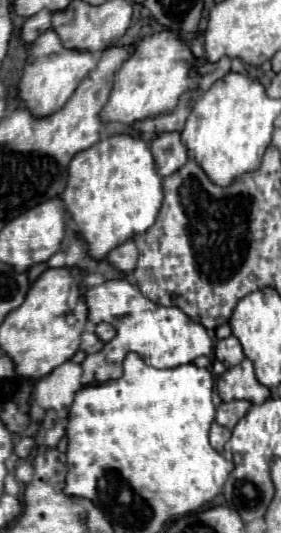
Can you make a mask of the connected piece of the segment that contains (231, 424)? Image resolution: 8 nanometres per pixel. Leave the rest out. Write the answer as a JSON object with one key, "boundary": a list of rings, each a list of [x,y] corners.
{"boundary":[[[233,400],[233,402],[223,402],[217,408],[217,424],[225,426],[225,428],[235,428],[235,424],[247,414],[247,410],[251,408],[251,402],[247,400]]]}

